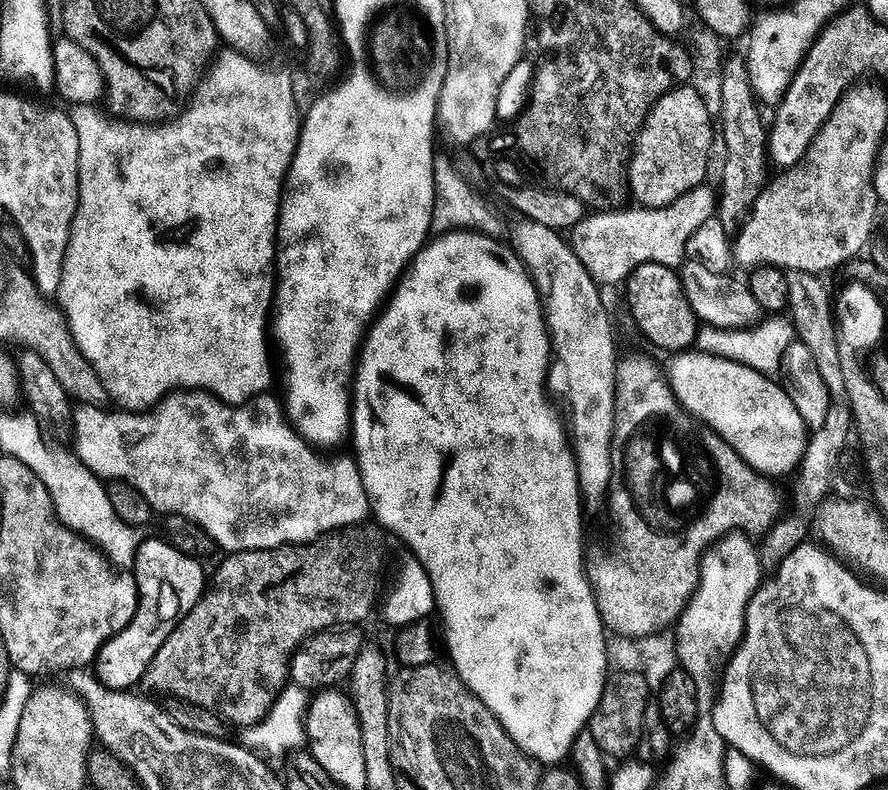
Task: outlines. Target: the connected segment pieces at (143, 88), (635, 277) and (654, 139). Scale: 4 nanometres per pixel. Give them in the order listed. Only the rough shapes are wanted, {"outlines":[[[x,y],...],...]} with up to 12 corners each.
{"outlines":[[[99,22],[75,47],[97,66],[113,119],[161,124],[177,99],[101,37]],[[638,265],[628,308],[664,354],[682,353],[698,322],[673,269]],[[639,123],[626,188],[639,207],[666,207],[709,181],[686,140]]]}

